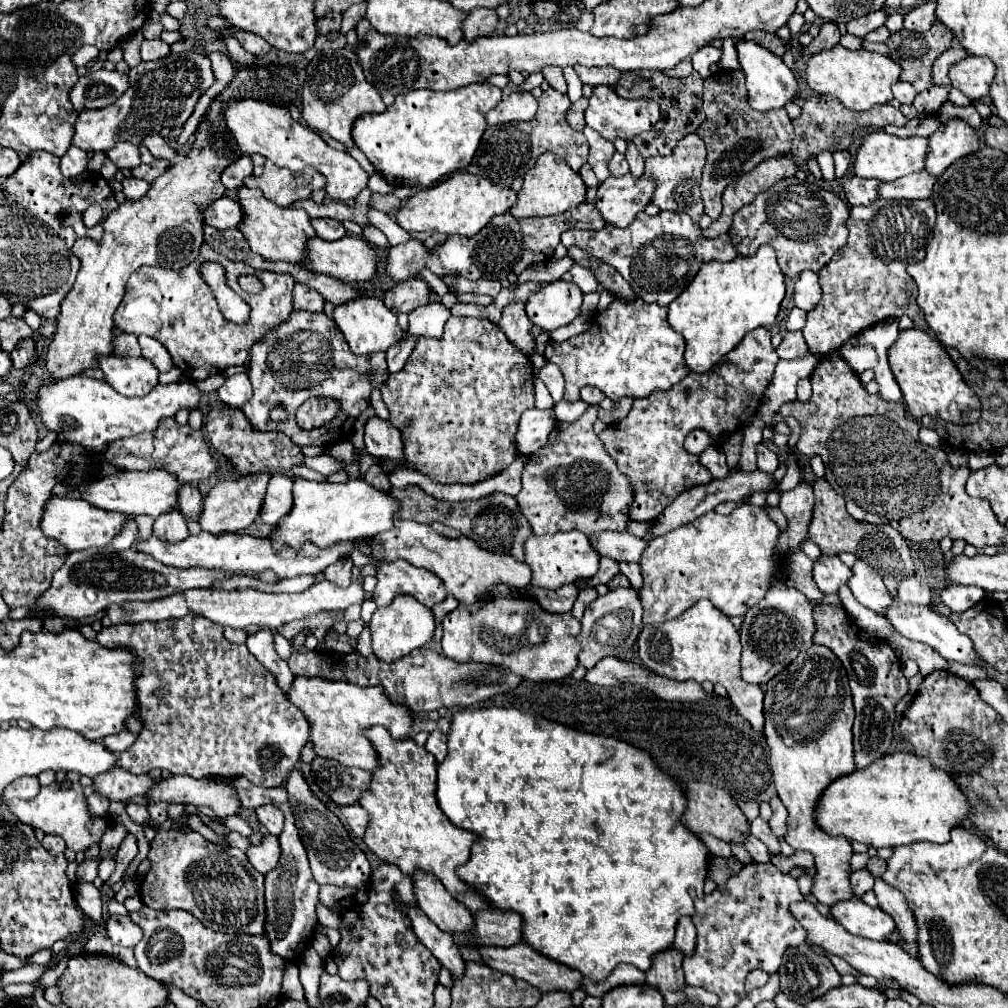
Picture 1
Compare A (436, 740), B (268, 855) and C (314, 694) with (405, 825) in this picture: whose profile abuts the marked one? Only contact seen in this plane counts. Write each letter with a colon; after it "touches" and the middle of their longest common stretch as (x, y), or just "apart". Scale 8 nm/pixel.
A: touches (431, 754)
B: apart
C: touches (374, 746)

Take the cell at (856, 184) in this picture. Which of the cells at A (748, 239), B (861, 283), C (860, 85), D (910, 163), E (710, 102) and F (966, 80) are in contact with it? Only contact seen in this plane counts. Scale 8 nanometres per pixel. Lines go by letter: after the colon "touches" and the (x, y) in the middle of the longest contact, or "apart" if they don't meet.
A: touches (846, 201)
B: touches (867, 204)
C: apart
D: touches (866, 178)
E: apart
F: apart

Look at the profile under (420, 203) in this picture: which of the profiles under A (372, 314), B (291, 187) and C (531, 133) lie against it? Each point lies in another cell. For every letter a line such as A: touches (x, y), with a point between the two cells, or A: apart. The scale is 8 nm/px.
A: apart
B: apart
C: touches (487, 179)

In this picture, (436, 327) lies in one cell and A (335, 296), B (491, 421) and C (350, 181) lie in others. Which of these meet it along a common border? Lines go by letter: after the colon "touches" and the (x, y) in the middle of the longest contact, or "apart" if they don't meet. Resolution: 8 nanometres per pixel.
A: apart
B: touches (443, 331)
C: apart

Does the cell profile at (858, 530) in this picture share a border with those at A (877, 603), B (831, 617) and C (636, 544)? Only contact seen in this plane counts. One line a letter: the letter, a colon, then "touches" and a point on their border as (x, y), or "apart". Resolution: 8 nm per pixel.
A: touches (871, 566)
B: apart
C: apart

